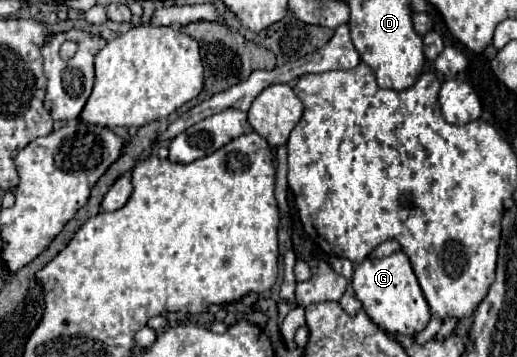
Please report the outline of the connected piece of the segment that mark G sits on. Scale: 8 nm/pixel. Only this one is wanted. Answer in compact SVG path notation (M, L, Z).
M395 252L385 258L367 258L355 266L351 286L355 290L357 300L361 300L363 310L367 316L377 324L383 326L389 334L403 334L415 336L419 334L431 318L431 308L423 298L423 290L415 278L413 266L403 252Z

